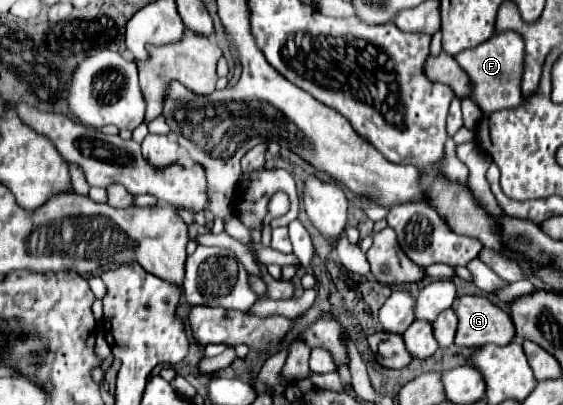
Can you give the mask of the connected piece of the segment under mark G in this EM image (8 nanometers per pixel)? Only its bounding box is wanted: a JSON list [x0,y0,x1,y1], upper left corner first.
[452,296,514,348]

